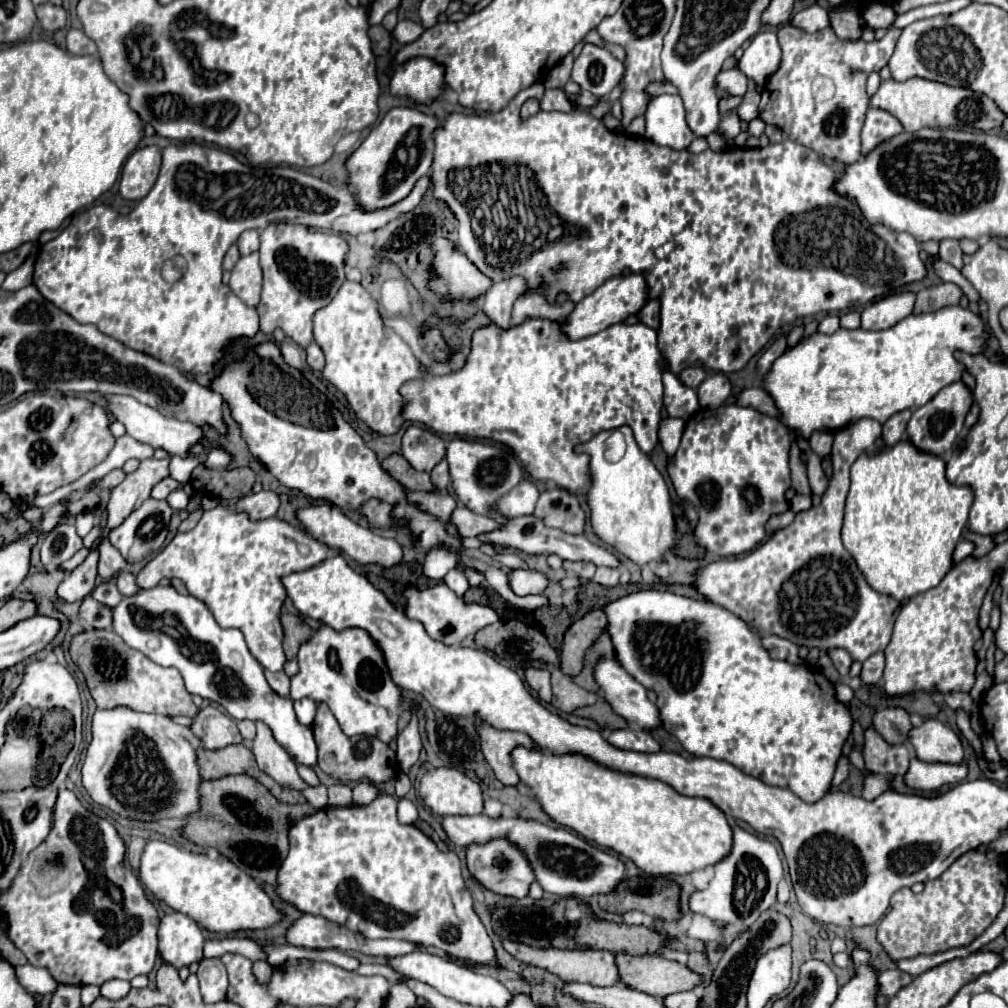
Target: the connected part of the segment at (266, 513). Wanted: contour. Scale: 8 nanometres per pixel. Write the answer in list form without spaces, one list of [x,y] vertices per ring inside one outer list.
[[[258,492],[258,494],[248,494],[240,498],[236,504],[232,504],[234,512],[244,512],[248,514],[250,520],[264,520],[276,516],[276,510],[280,506],[280,498],[274,492]]]

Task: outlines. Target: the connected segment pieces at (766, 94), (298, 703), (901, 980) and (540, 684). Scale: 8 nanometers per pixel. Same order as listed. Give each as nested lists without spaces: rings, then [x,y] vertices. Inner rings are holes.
[[[792,24],[782,26],[778,30],[782,62],[780,62],[780,68],[770,76],[768,84],[764,84],[762,100],[758,106],[758,118],[764,124],[772,124],[780,128],[786,138],[814,150],[818,156],[832,158],[840,164],[852,164],[860,160],[862,158],[860,130],[864,124],[866,110],[870,106],[870,98],[866,94],[866,80],[872,72],[880,72],[888,64],[888,58],[894,52],[900,32],[902,32],[900,28],[890,28],[882,40],[844,42],[834,34],[832,28],[824,28],[810,34]]]
[[[310,698],[294,700],[294,710],[296,710],[296,718],[300,724],[312,726],[314,714],[316,714],[316,702],[312,702]]]
[[[884,970],[878,974],[878,980],[876,980],[878,992],[888,998],[894,996],[902,986],[906,986],[910,982],[912,982],[912,976],[902,970]]]
[[[526,668],[524,678],[528,682],[528,686],[532,690],[538,692],[540,700],[550,702],[552,698],[552,690],[550,690],[550,672],[548,670],[540,670],[540,668]]]

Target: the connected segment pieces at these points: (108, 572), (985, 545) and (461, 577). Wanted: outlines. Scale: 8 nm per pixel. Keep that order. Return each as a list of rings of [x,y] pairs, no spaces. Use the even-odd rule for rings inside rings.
[[[106,538],[98,542],[96,550],[98,550],[98,574],[102,578],[114,578],[118,570],[126,566],[126,560],[122,558],[122,554]]]
[[[966,530],[966,532],[964,532],[964,538],[970,540],[970,542],[974,542],[974,552],[972,552],[974,558],[982,558],[982,556],[986,556],[986,554],[996,546],[994,536],[976,536],[974,532]]]
[[[458,568],[452,570],[452,572],[448,572],[448,574],[444,576],[444,582],[446,582],[448,588],[452,588],[458,596],[464,596],[464,592],[470,588],[466,574],[464,574],[462,570],[458,570]]]

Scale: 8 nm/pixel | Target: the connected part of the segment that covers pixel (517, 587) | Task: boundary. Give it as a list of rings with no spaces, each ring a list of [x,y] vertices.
[[[514,570],[510,572],[510,586],[516,594],[542,594],[544,586],[548,584],[546,576],[536,570]]]

